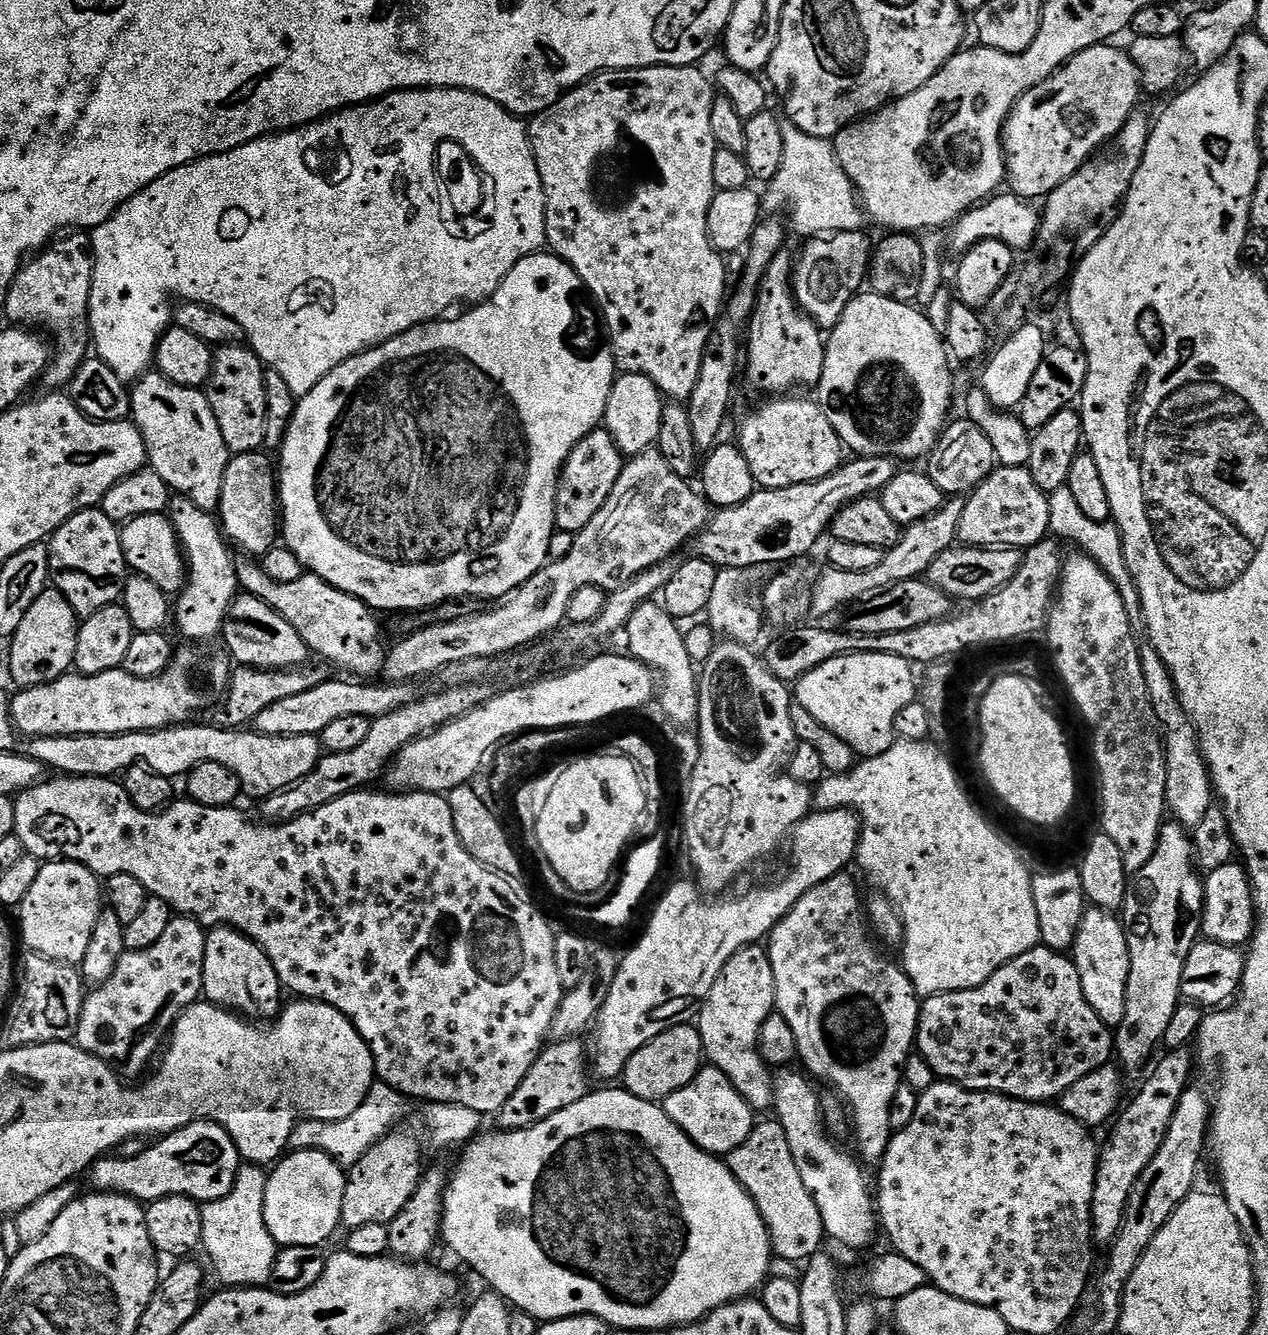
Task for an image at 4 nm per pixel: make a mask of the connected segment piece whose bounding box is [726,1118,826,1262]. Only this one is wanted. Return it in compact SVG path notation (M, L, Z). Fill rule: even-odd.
M769 1118L755 1125L752 1133L726 1157L728 1169L738 1178L738 1182L750 1194L758 1214L762 1214L772 1251L784 1260L807 1262L816 1252L821 1251L826 1237L822 1226L822 1214L810 1198L810 1190L794 1166L794 1154L790 1154L790 1142L786 1142L786 1130L782 1130L779 1120Z

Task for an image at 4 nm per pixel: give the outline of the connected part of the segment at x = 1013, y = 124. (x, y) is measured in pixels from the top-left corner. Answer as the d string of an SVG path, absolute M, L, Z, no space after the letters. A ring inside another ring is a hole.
M1105 42L1082 50L1074 59L1069 60L1063 68L1057 70L1053 76L1046 78L1046 82L1038 82L1038 86L1034 86L1026 94L1022 94L1022 98L1017 100L1016 105L1012 107L1012 113L1008 116L1008 121L1004 123L1004 170L1007 187L1013 195L1029 202L1047 198L1058 186L1062 186L1062 182L1066 182L1066 178L1070 178L1070 174L1077 172L1086 161L1097 155L1099 148L1096 147L1099 144L1105 143L1104 145L1107 145L1109 141L1116 137L1122 130L1122 126L1126 126L1126 122L1131 118L1133 112L1137 111L1139 104L1136 103L1139 102L1140 96L1142 97L1140 75L1134 66L1131 55L1125 49L1123 52L1120 48L1111 48L1112 46L1111 43Z

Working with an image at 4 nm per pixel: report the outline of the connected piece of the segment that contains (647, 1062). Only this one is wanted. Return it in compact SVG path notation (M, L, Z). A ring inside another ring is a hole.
M695 1023L679 1024L646 1042L626 1062L622 1077L625 1092L634 1094L634 1098L662 1102L674 1090L682 1090L699 1074L705 1063L704 1043L700 1037L700 1029Z

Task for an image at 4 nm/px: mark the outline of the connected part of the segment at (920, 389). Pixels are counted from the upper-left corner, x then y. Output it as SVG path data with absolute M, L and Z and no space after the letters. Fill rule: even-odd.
M857 294L850 301L842 314L842 318L835 328L831 329L830 335L827 337L824 350L824 369L818 385L818 391L820 391L818 403L821 410L826 414L826 418L830 418L830 426L834 426L834 430L840 436L841 444L849 453L856 456L889 456L901 462L916 460L919 456L920 459L927 457L928 453L935 448L936 441L940 439L940 433L944 431L950 420L948 407L952 404L953 365L950 363L945 337L938 330L934 330L934 326L930 326L927 315L919 307L875 294L864 295Z

